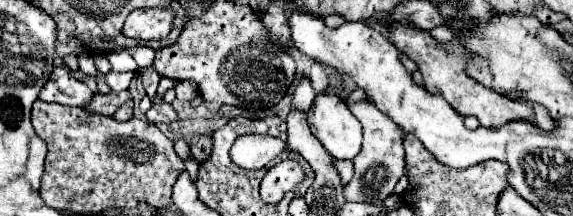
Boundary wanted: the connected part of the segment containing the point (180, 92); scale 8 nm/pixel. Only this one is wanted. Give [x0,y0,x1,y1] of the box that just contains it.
[174,80,198,102]

